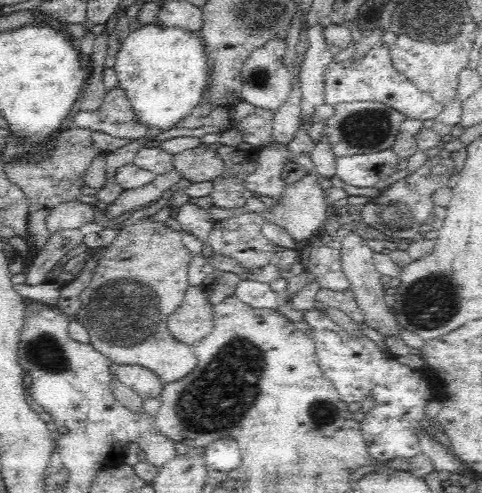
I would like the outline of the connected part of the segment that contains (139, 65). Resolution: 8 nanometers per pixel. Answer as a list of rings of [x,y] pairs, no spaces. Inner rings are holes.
[[[150,23],[132,31],[121,42],[113,67],[121,89],[127,93],[138,119],[147,126],[164,131],[174,128],[182,118],[195,113],[209,80],[208,55],[204,37],[178,25]]]

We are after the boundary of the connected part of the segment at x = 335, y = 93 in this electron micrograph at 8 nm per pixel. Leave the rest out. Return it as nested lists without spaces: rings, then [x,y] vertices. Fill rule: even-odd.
[[[384,42],[376,43],[367,57],[358,60],[358,64],[336,63],[334,60],[326,68],[325,96],[328,105],[336,107],[338,104],[354,102],[375,102],[386,104],[394,108],[407,118],[418,118],[424,122],[435,120],[443,109],[431,97],[420,93],[410,81],[398,75],[397,69],[392,66],[390,48]]]

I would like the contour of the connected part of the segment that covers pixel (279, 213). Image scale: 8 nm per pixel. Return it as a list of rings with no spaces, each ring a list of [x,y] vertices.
[[[314,170],[306,173],[298,182],[287,185],[284,196],[276,202],[273,211],[271,213],[262,211],[261,216],[266,222],[276,223],[286,229],[296,243],[306,240],[324,227],[329,218],[331,209],[326,204],[324,193],[325,189],[320,185],[320,176]]]

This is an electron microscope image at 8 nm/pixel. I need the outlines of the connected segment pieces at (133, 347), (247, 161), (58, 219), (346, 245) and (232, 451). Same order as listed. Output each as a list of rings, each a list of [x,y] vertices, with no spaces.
[[[146,217],[125,226],[106,254],[98,260],[98,268],[90,286],[80,294],[81,308],[76,320],[87,330],[88,346],[101,352],[114,366],[141,366],[158,376],[166,386],[184,379],[196,364],[192,347],[186,346],[167,331],[167,322],[182,304],[188,290],[188,267],[192,253],[183,242],[182,231],[166,226],[165,222]]]
[[[219,147],[213,153],[220,154],[225,163],[225,172],[211,180],[213,189],[209,196],[212,197],[212,204],[222,208],[244,206],[246,199],[254,196],[244,182],[249,174],[256,171],[260,148]]]
[[[80,200],[60,204],[52,209],[48,215],[47,228],[50,235],[56,235],[65,231],[76,231],[95,223],[94,210],[89,204],[82,204]]]
[[[354,230],[347,237],[340,240],[341,246],[341,263],[350,288],[354,291],[354,297],[358,301],[358,305],[364,311],[364,323],[368,328],[376,330],[384,340],[388,338],[401,338],[402,328],[394,311],[384,303],[385,294],[382,292],[382,284],[380,283],[381,274],[377,271],[375,262],[373,261],[374,251],[368,245],[367,240],[362,238],[360,231]]]
[[[230,438],[216,440],[204,450],[206,464],[214,472],[232,472],[241,465],[241,454],[238,443]]]

